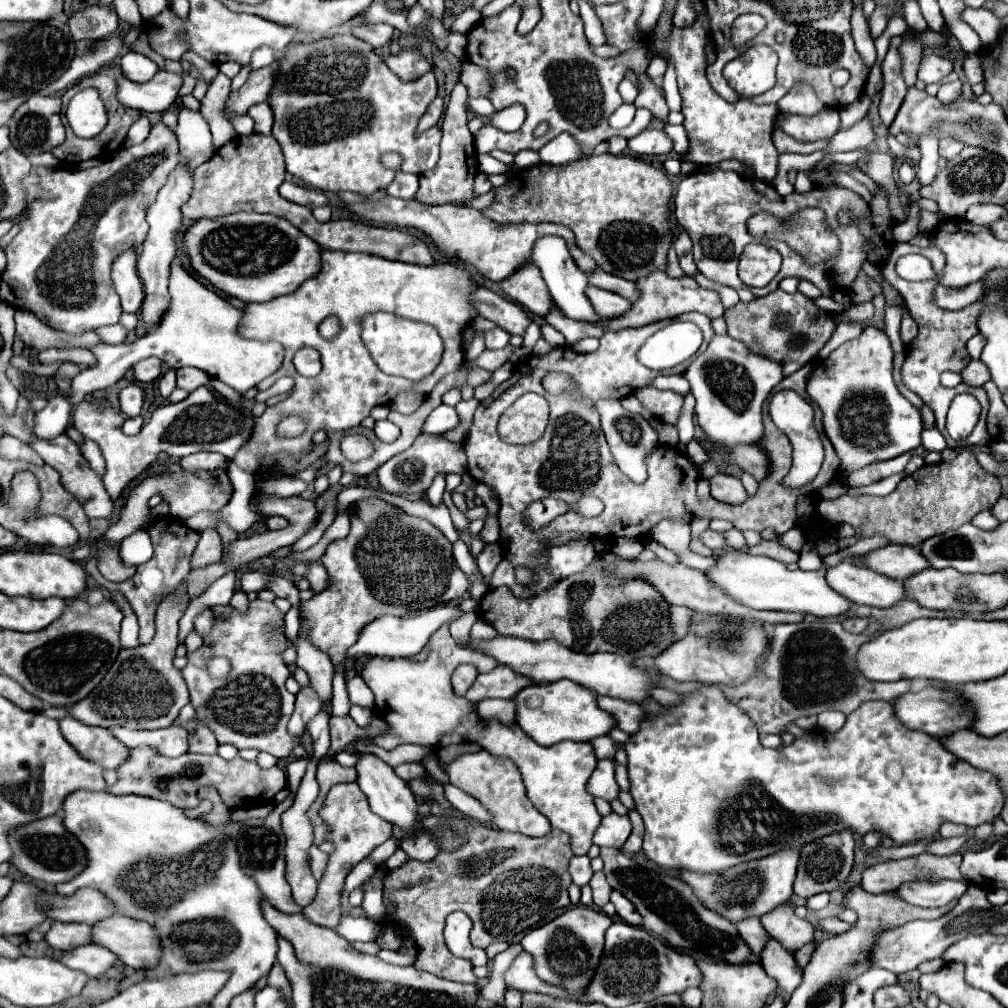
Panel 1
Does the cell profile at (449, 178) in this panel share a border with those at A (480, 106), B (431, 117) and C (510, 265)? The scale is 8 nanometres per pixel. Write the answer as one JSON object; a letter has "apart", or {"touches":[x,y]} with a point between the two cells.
{"A":{"touches":[466,103]},"B":{"touches":[443,114]},"C":{"touches":[437,205]}}

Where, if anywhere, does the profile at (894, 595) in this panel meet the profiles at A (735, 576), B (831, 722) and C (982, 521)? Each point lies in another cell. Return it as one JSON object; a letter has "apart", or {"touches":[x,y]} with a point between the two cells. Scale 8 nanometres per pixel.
{"A":{"touches":[836,590]},"B":"apart","C":"apart"}

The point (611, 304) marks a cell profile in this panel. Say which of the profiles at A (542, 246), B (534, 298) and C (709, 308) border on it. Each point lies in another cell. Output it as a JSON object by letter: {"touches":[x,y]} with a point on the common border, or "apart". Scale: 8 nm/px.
{"A":{"touches":[592,306]},"B":"apart","C":{"touches":[620,316]}}

